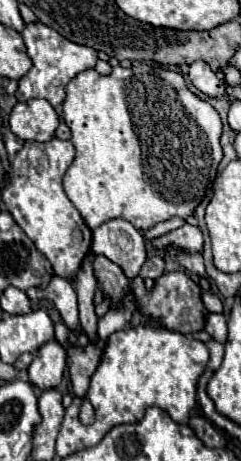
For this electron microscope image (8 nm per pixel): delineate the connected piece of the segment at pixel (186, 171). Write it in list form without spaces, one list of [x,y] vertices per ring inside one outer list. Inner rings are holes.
[[[134,62],[130,68],[122,68],[122,66],[114,66],[112,72],[108,76],[98,74],[96,70],[84,70],[80,72],[76,78],[72,78],[66,86],[66,100],[64,100],[64,122],[68,124],[68,128],[72,130],[72,138],[70,142],[76,148],[76,156],[74,162],[70,164],[70,168],[64,174],[64,192],[70,198],[70,202],[76,206],[76,210],[80,212],[80,216],[84,218],[86,226],[90,230],[98,228],[100,224],[114,220],[114,218],[122,218],[128,220],[130,224],[134,224],[138,230],[148,230],[152,226],[156,226],[158,222],[170,220],[170,218],[188,218],[196,206],[204,200],[204,196],[208,194],[208,190],[212,188],[212,182],[216,178],[216,170],[218,164],[222,160],[222,148],[220,148],[220,134],[222,134],[222,120],[218,116],[218,112],[200,96],[196,96],[194,92],[190,92],[186,80],[182,78],[182,74],[172,72],[168,68],[162,68],[158,64],[150,64],[150,62]]]

